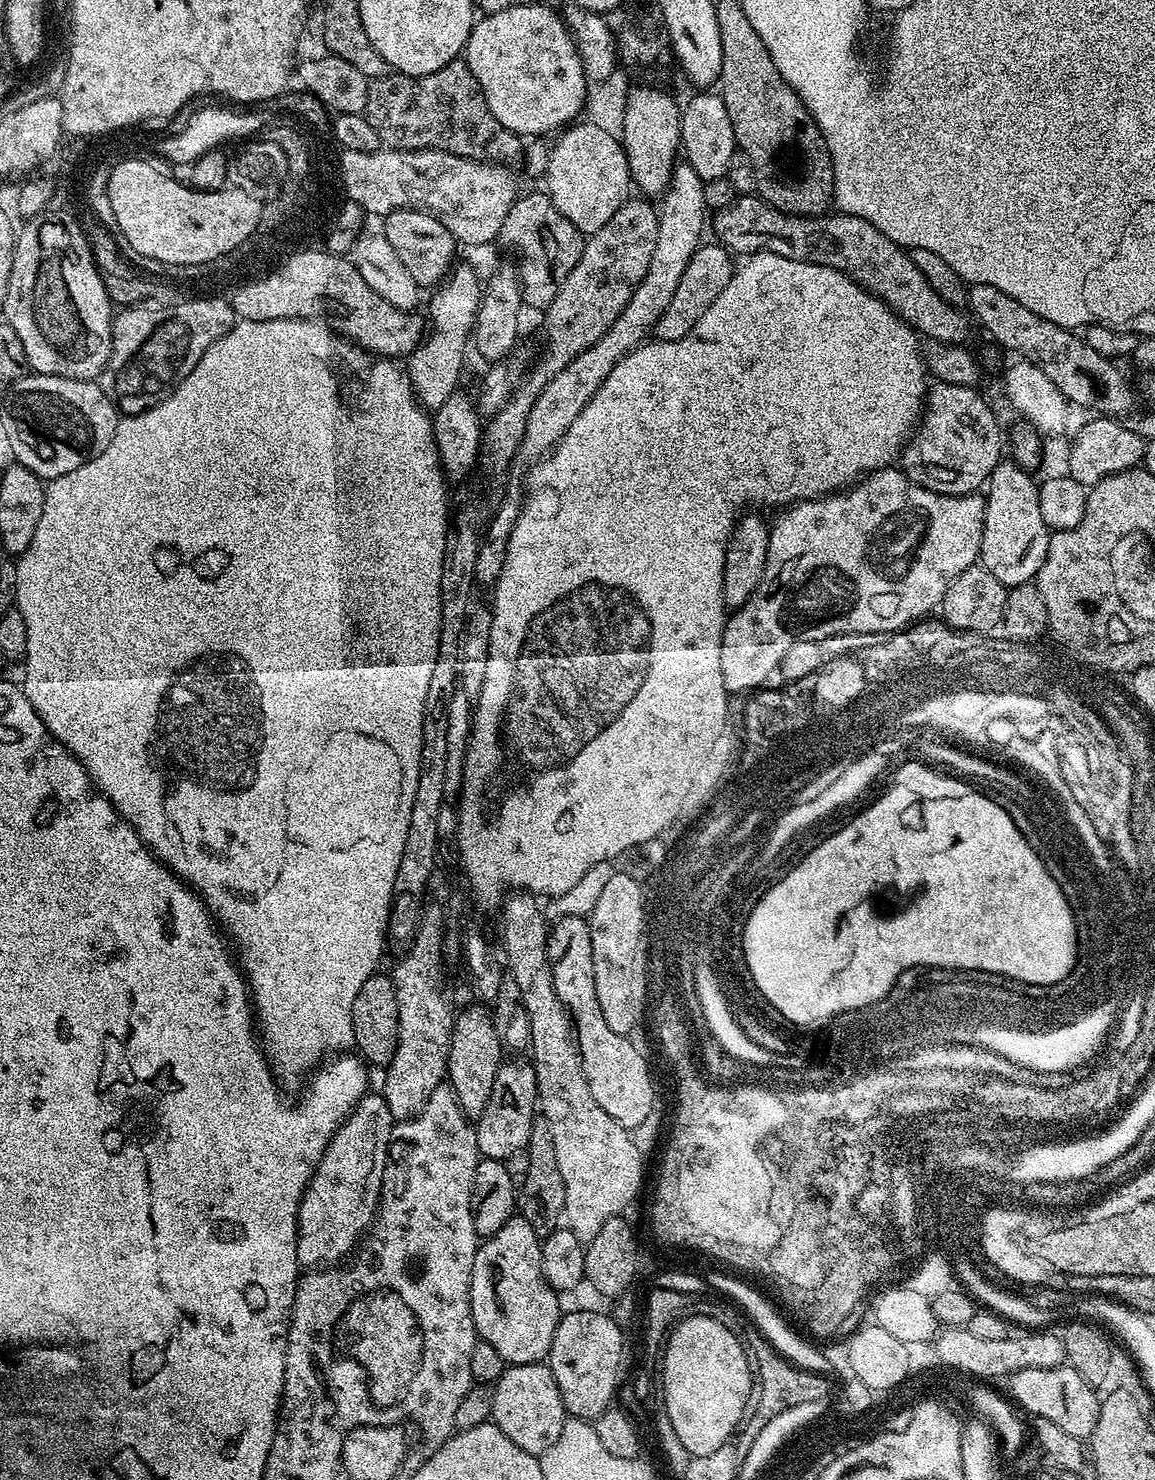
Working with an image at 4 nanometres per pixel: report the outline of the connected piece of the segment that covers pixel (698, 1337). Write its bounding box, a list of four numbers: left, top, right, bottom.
[662,1315,752,1457]

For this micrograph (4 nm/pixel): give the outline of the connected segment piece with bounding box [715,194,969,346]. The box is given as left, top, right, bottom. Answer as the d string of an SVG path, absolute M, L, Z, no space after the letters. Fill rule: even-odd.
M744 194L733 199L729 208L715 213L715 239L733 254L769 252L794 258L794 262L830 266L879 296L896 315L912 325L917 333L930 336L931 341L957 346L969 343L968 320L963 311L939 296L905 249L890 242L882 230L874 230L874 226L862 218L832 215L799 216L770 206L759 195Z

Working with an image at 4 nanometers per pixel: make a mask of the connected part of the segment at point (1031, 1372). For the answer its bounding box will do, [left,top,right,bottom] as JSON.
[1010,1366,1101,1441]

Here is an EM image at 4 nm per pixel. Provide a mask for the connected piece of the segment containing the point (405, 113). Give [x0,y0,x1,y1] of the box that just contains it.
[363,58,521,165]

